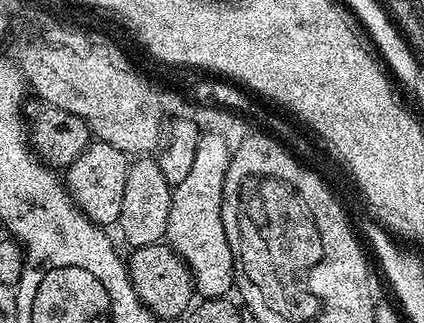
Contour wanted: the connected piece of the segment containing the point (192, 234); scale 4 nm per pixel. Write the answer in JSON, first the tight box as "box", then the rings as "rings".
{"box":[166,131,234,298],"rings":[[[205,131],[198,142],[190,174],[172,190],[166,243],[184,259],[192,271],[195,291],[204,298],[224,298],[234,288],[232,251],[230,242],[226,242],[226,226],[222,226],[222,186],[229,162],[227,139],[221,133],[219,136],[216,132]]]}

